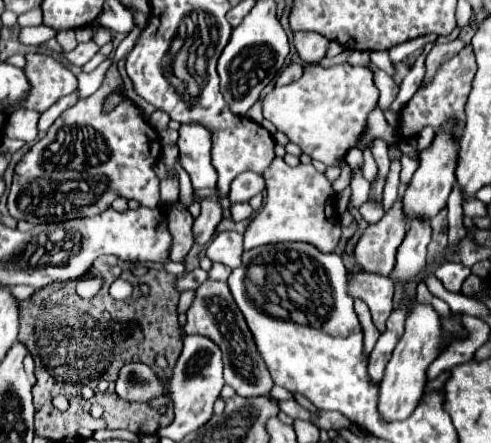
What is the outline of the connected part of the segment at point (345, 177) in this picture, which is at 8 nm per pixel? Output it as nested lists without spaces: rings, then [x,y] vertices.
[[[340,163],[341,173],[340,176],[332,183],[335,193],[340,193],[351,183],[351,170],[347,168],[347,163]]]

